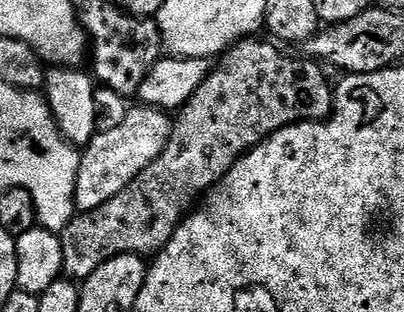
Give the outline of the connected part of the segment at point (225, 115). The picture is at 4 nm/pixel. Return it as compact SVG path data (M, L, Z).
M249 37L242 39L239 43L233 43L223 55L219 56L217 63L220 64L218 64L217 67L215 64L215 66L209 70L206 81L202 81L202 85L192 94L190 101L186 101L186 105L180 108L178 114L175 116L172 124L172 136L164 152L150 165L146 165L146 169L142 169L142 173L138 173L138 177L134 177L134 181L130 181L130 185L126 185L126 189L122 189L122 193L118 193L118 197L110 197L110 201L106 201L106 205L98 205L98 209L94 209L93 211L79 212L76 218L68 222L68 227L60 235L60 240L62 241L62 265L64 266L64 275L67 276L67 278L73 281L86 280L90 277L90 273L94 273L94 269L98 269L98 265L102 265L106 261L110 261L119 255L155 256L168 244L170 237L174 237L174 233L180 230L180 224L184 222L189 212L201 202L202 197L207 195L208 192L219 183L220 178L222 178L246 152L252 151L262 140L268 138L269 135L273 135L274 132L280 131L284 127L290 126L292 123L314 123L323 121L332 114L334 87L331 82L328 82L326 77L322 77L321 64L307 57L295 59L294 56L287 55L284 51L279 51L279 49L275 47L275 45L277 46L275 42L272 42L273 44L267 43L266 40L260 38L261 37Z

